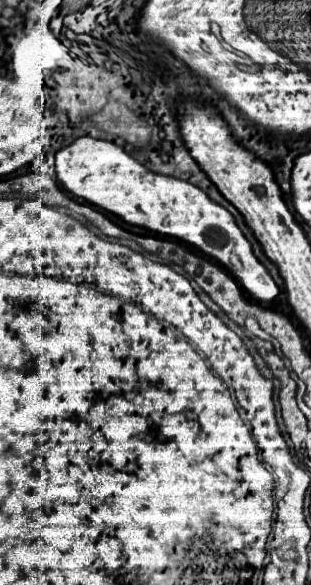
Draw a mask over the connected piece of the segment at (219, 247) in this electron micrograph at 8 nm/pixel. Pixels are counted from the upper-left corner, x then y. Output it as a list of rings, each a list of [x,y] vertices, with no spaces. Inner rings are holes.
[[[81,136],[69,146],[61,148],[55,154],[55,168],[57,180],[71,194],[121,216],[133,226],[143,226],[147,230],[193,244],[201,252],[219,260],[259,302],[271,302],[279,294],[275,280],[255,258],[251,244],[239,230],[235,218],[223,206],[211,200],[199,186],[173,176],[149,172],[127,156],[127,152],[123,152],[123,148],[117,144],[91,136]]]

